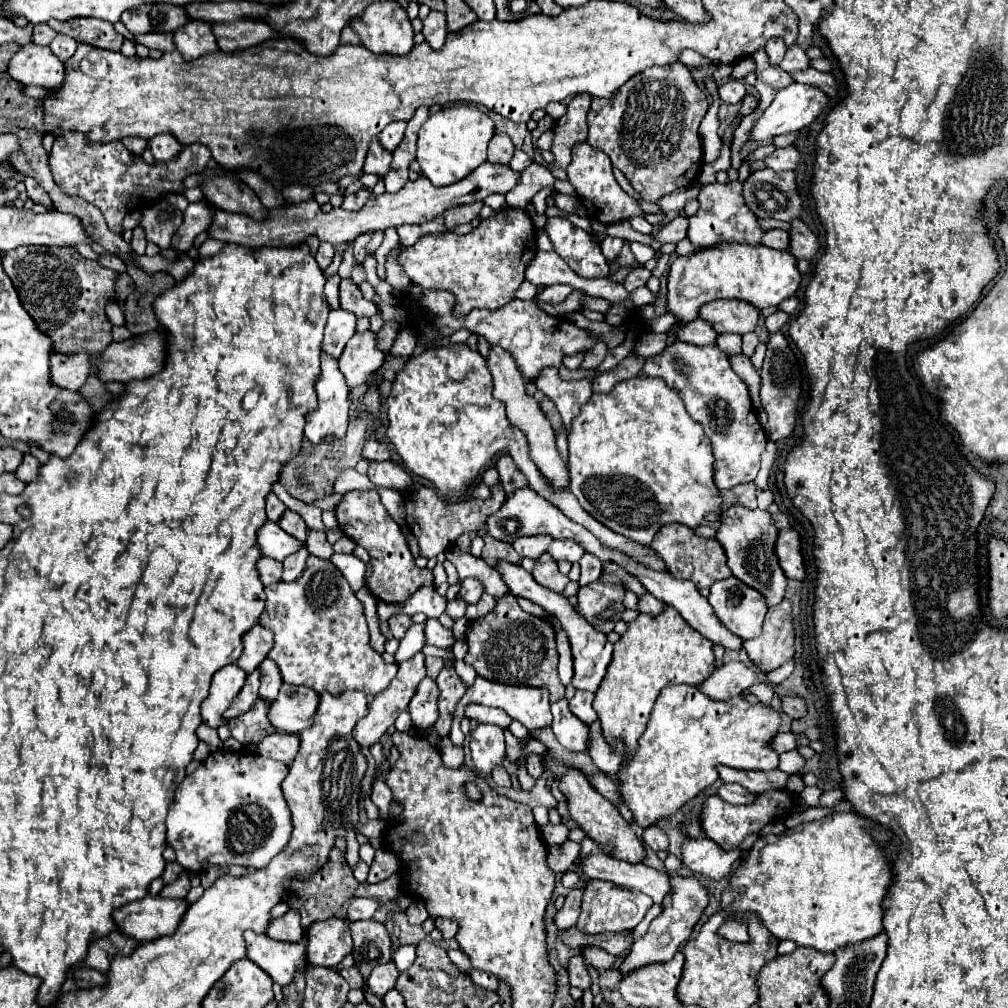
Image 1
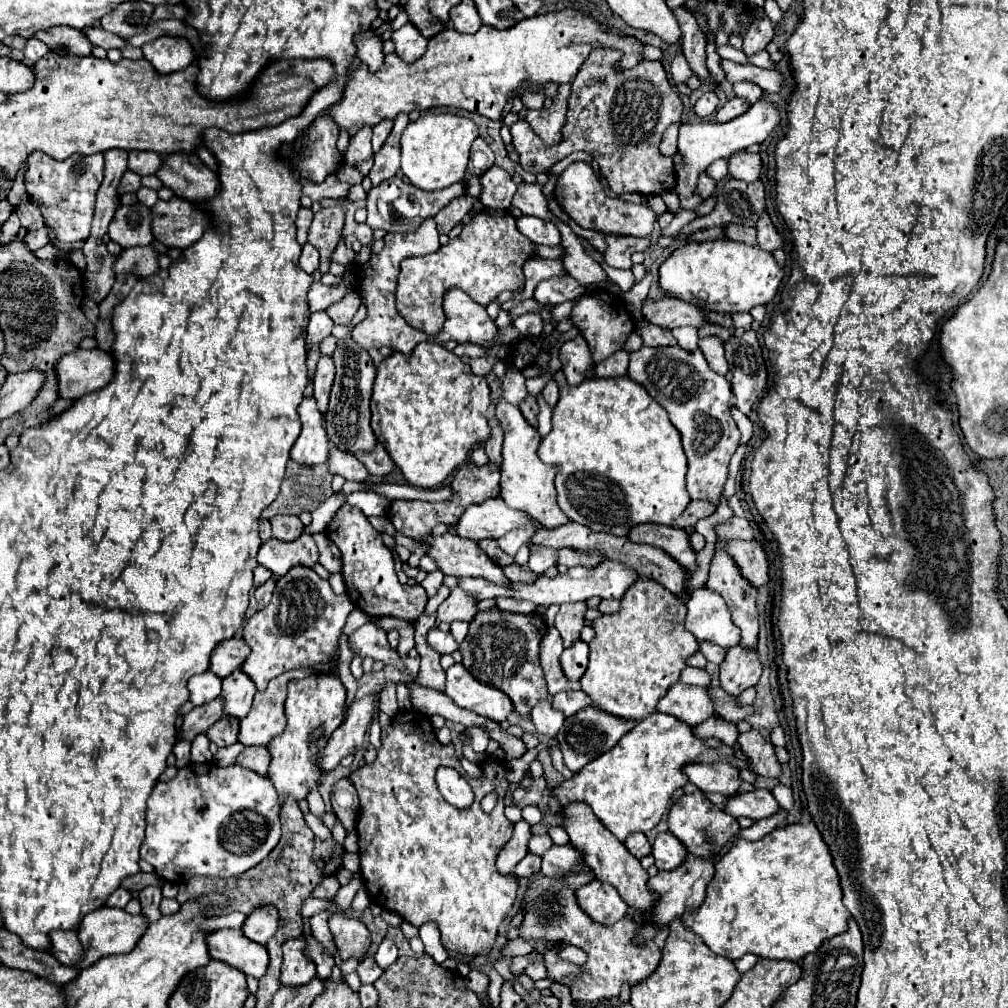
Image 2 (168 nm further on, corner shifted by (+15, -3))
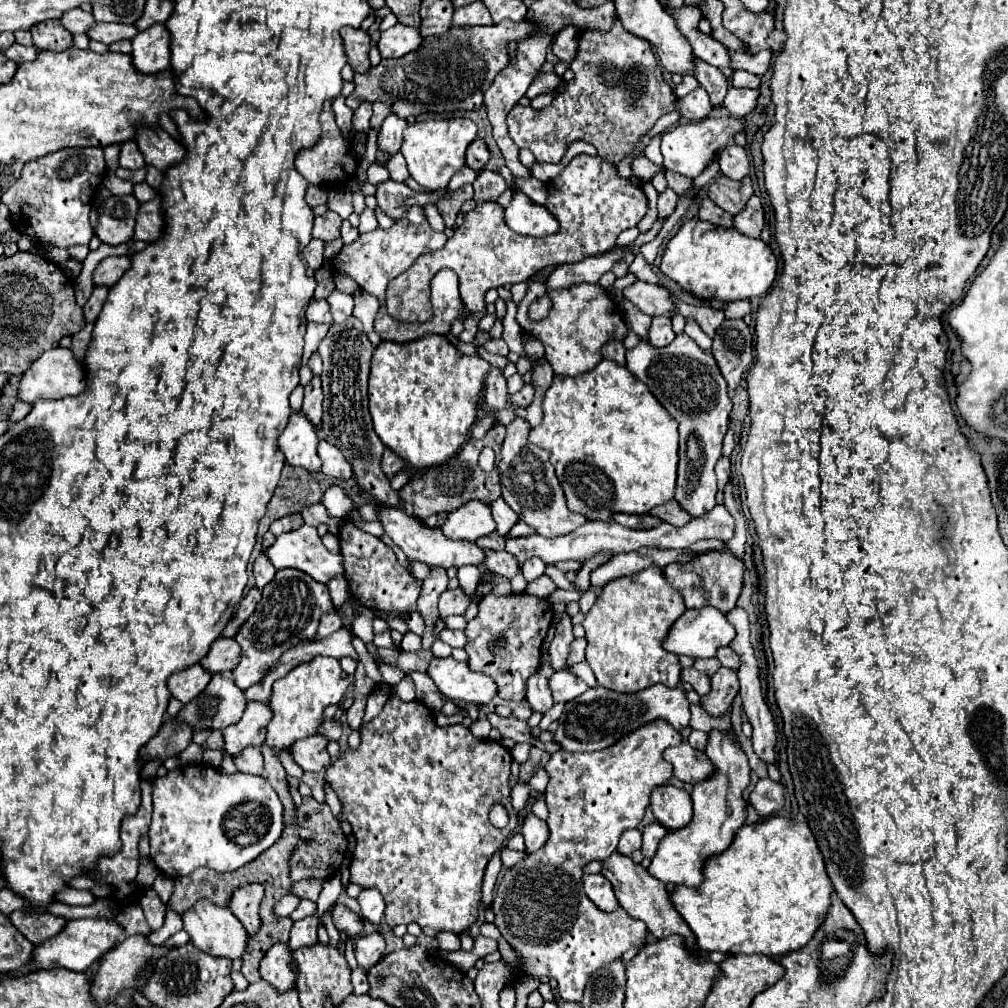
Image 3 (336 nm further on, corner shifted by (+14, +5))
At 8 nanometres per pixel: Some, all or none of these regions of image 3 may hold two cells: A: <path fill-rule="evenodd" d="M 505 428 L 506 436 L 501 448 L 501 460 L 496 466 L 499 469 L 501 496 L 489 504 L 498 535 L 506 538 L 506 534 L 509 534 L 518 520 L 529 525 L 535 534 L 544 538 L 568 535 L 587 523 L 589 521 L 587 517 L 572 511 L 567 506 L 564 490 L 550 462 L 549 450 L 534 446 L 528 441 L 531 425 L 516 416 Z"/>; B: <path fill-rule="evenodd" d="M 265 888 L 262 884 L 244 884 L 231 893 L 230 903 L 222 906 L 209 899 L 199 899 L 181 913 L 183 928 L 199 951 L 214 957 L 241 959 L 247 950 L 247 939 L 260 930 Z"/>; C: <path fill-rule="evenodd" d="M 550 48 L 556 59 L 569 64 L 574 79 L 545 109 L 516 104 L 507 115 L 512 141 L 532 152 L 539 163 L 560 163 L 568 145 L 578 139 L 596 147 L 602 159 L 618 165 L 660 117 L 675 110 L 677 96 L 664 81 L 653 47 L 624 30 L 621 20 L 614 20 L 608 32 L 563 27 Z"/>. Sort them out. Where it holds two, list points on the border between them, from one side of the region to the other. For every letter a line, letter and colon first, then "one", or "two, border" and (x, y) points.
A: two, border (501, 496), (510, 508), (518, 519)
B: two, border (227, 905), (238, 921), (248, 936)
C: two, border (580, 31), (577, 38), (576, 53), (569, 64)

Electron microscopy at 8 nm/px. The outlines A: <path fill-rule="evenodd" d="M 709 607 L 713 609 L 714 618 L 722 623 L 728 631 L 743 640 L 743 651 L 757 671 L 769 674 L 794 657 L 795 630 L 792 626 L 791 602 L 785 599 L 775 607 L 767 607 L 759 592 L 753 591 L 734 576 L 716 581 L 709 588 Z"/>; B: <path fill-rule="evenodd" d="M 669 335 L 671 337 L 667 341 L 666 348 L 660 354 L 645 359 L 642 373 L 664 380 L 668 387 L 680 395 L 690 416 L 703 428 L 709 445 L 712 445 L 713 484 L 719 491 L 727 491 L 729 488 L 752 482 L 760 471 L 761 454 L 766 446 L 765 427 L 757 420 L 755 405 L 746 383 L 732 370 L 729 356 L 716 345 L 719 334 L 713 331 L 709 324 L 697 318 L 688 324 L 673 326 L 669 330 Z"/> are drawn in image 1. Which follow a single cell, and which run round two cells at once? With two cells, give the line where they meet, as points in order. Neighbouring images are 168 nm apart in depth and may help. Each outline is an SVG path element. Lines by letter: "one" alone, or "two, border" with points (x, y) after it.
A: two, border (768, 607), (759, 634), (743, 640)
B: two, border (671, 337), (698, 345), (715, 345)

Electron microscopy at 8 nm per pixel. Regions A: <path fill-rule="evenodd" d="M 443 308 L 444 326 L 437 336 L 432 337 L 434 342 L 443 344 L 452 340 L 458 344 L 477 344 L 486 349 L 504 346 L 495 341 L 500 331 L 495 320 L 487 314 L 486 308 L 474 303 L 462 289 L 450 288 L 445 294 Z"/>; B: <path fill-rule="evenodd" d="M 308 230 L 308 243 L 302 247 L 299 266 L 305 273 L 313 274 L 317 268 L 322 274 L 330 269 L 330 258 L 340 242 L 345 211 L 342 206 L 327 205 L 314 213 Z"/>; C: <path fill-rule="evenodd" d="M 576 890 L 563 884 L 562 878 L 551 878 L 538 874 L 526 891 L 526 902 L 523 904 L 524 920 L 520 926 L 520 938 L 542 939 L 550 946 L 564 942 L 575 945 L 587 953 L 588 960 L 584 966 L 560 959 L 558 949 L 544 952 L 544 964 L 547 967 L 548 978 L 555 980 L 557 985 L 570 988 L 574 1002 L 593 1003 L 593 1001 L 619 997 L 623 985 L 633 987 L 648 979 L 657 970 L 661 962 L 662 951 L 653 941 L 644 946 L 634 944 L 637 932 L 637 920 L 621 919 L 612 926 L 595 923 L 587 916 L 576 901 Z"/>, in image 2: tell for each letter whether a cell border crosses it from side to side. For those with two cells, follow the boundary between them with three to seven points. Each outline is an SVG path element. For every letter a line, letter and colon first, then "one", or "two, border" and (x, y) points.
A: one
B: two, border (308, 243), (310, 242), (318, 251), (318, 267)
C: one

